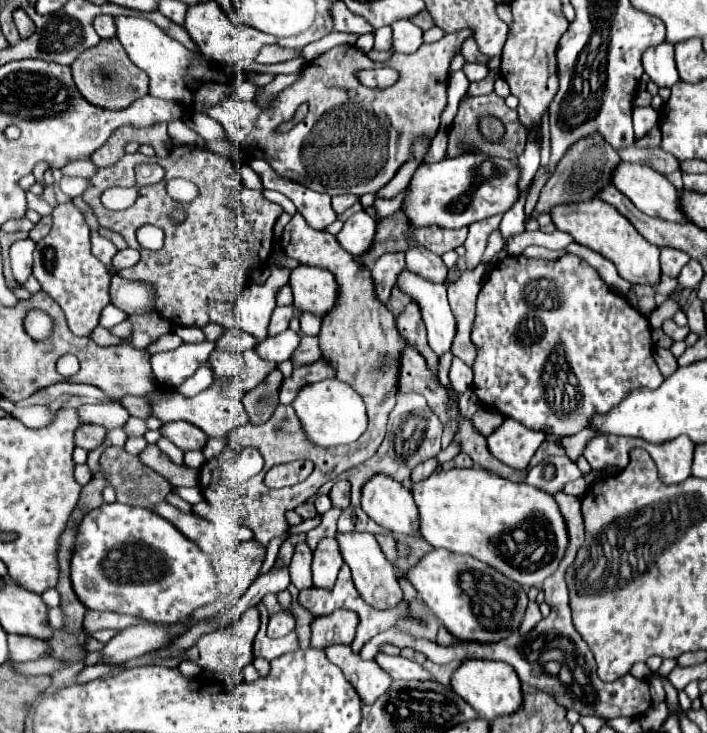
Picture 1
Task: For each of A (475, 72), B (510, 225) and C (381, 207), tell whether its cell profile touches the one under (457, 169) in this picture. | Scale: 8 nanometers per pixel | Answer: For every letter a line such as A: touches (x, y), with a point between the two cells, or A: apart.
A: apart
B: touches (513, 204)
C: touches (403, 198)

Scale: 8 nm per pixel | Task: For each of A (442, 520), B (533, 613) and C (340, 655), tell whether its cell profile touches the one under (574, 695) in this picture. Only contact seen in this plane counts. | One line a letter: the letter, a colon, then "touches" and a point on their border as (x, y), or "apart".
A: touches (566, 534)
B: touches (531, 629)
C: touches (366, 659)

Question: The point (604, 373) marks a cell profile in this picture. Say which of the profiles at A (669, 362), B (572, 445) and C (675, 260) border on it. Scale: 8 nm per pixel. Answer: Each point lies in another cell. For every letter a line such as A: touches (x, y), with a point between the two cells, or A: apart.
A: touches (657, 364)
B: touches (575, 434)
C: apart

